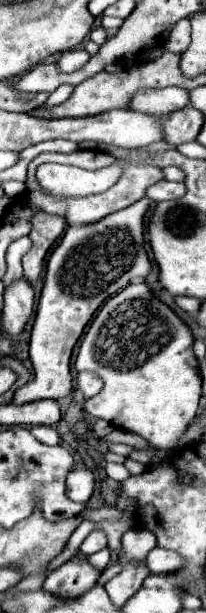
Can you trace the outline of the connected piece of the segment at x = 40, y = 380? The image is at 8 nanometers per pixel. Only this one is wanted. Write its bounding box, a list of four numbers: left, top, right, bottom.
[16,198,152,404]

